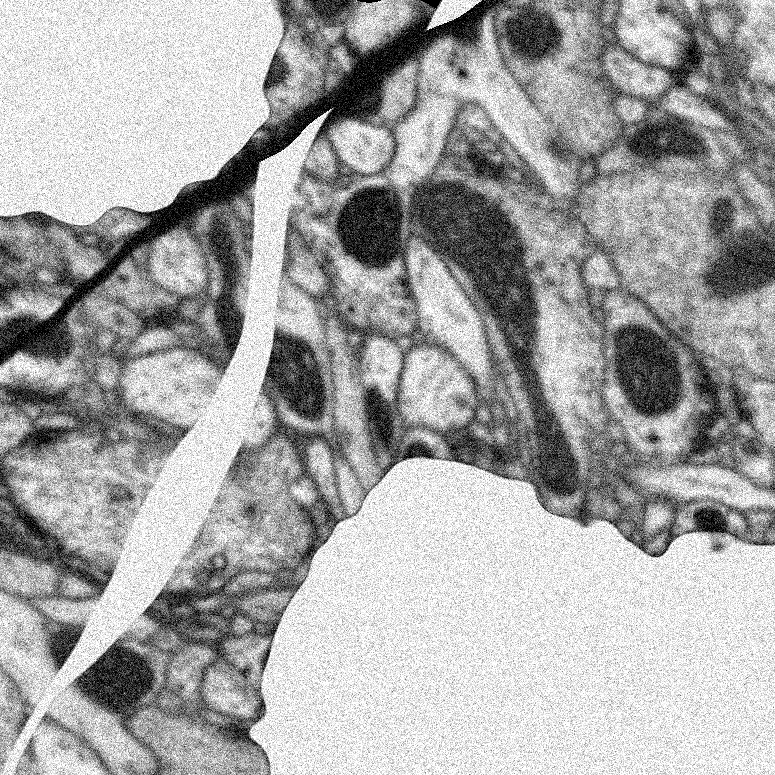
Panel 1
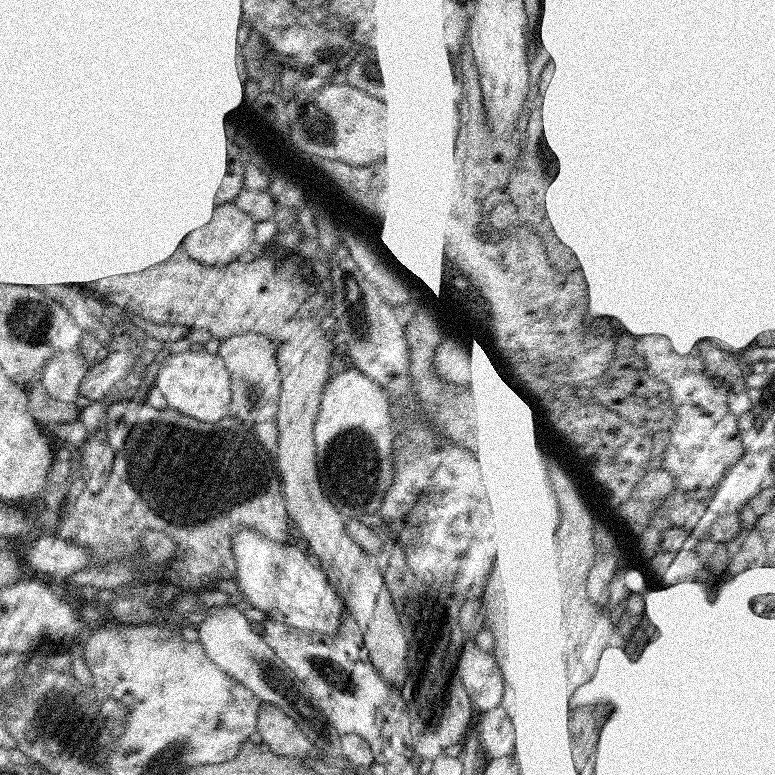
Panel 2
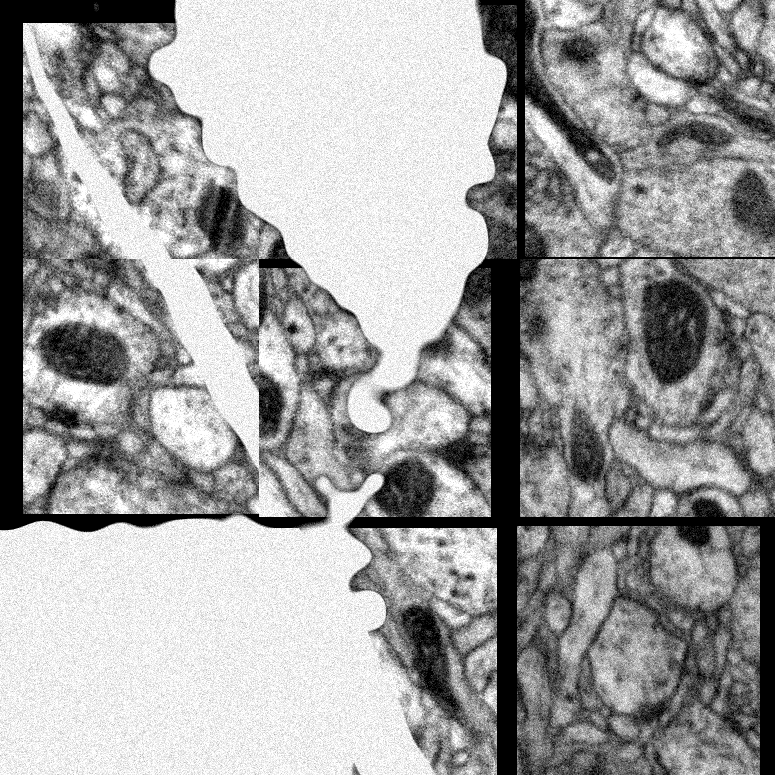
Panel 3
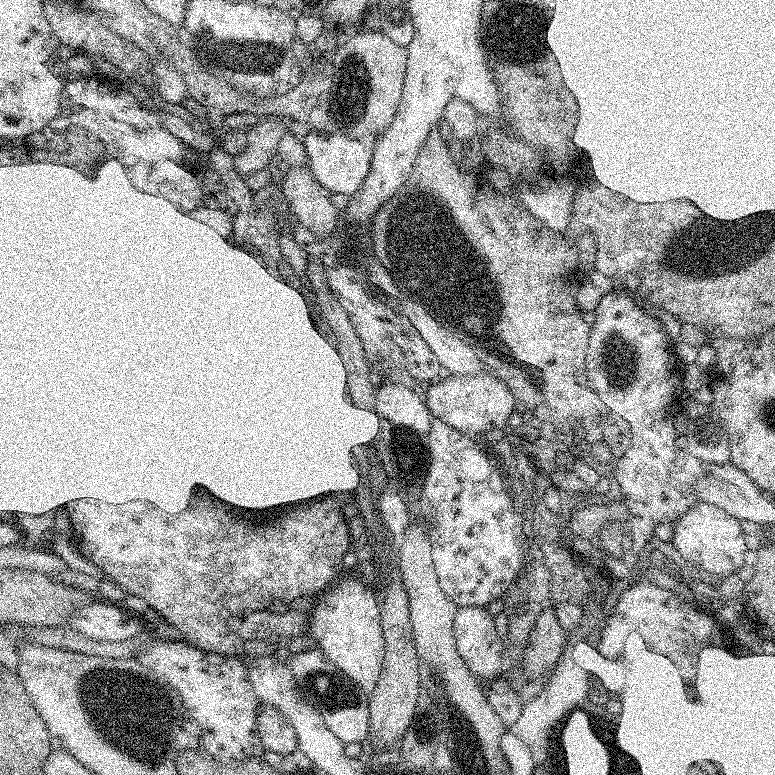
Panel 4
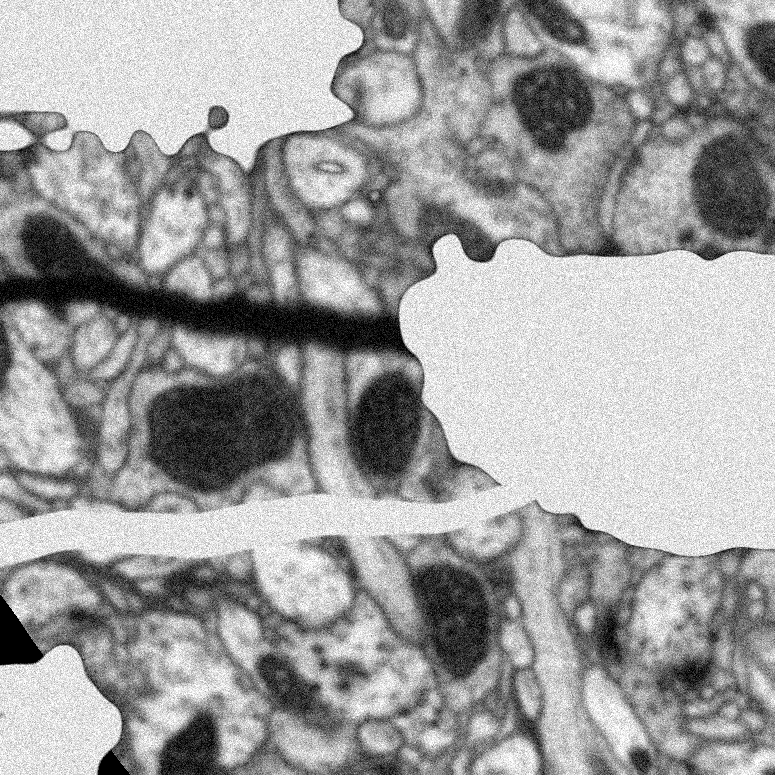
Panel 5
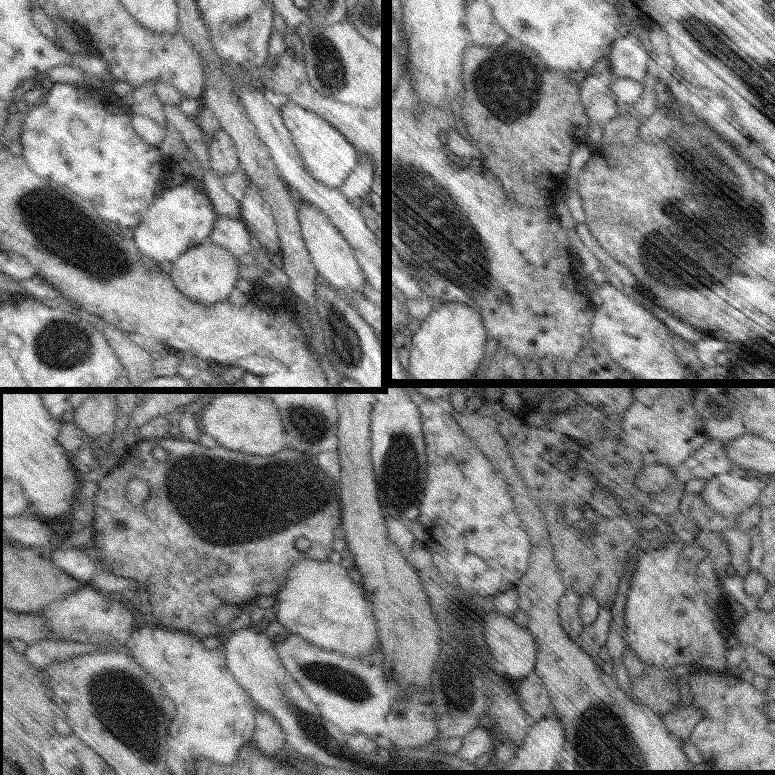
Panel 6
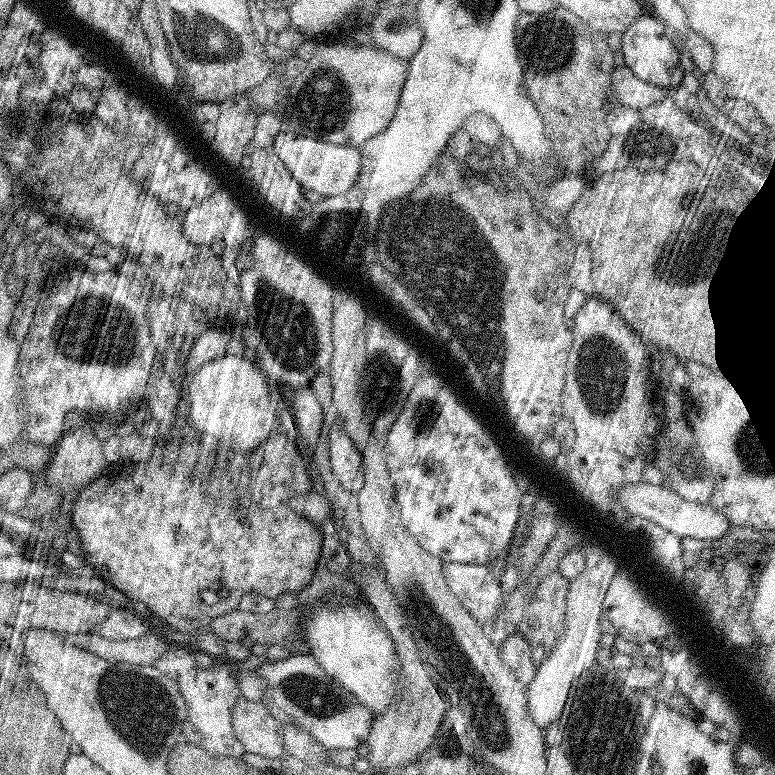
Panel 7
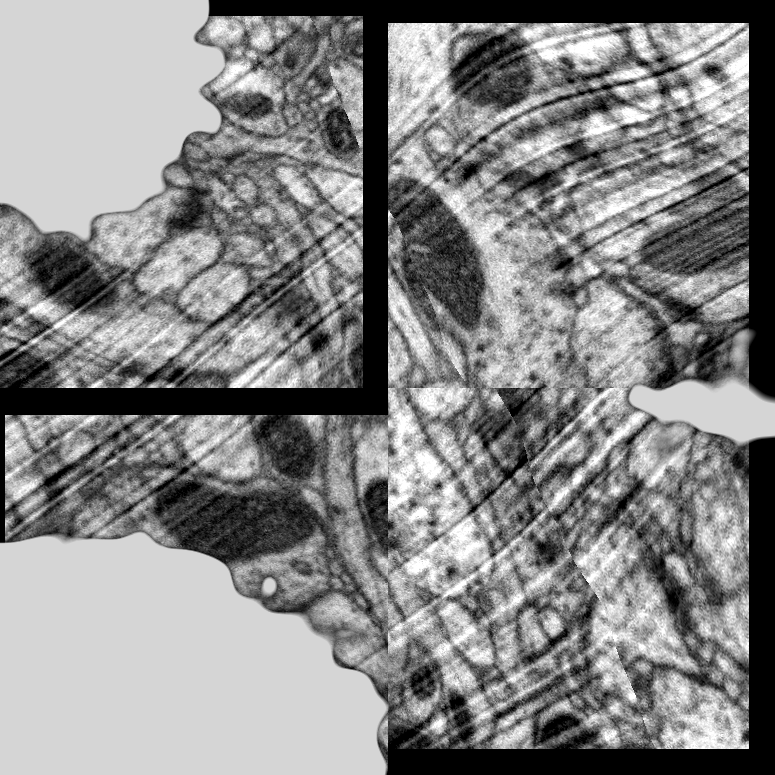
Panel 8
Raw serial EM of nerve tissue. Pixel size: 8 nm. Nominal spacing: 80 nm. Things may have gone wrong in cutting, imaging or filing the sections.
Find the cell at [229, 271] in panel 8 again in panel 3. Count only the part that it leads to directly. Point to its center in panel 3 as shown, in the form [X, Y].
[258, 298]

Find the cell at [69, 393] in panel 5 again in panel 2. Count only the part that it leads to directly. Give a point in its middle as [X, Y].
[43, 409]

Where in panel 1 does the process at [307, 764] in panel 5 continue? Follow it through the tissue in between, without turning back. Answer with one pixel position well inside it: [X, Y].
[224, 689]

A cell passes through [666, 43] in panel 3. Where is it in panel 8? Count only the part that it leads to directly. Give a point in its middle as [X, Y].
[636, 86]

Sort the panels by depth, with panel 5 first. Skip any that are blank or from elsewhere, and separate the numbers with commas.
5, 2, 6, 8, 4, 7, 1, 3

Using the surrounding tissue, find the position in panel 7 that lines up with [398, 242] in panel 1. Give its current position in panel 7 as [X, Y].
[366, 268]

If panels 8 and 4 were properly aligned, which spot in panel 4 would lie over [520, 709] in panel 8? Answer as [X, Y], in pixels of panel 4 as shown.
[530, 717]

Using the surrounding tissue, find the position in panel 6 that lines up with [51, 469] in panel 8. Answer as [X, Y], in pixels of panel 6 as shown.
[62, 445]

